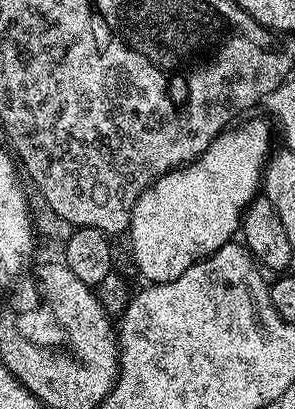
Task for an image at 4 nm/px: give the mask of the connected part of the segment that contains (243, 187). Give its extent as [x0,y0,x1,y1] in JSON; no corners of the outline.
[129,119,273,284]

